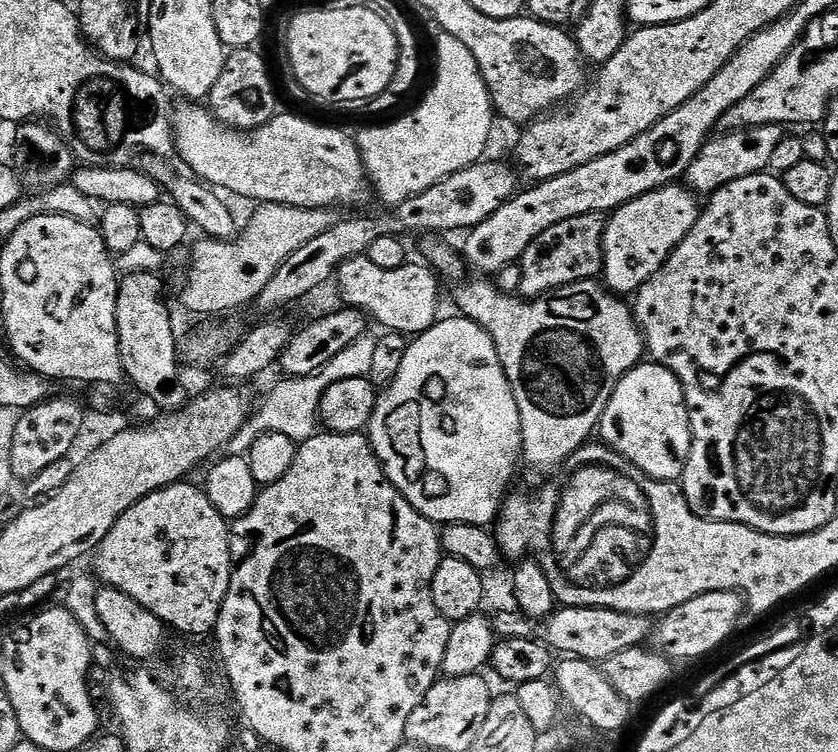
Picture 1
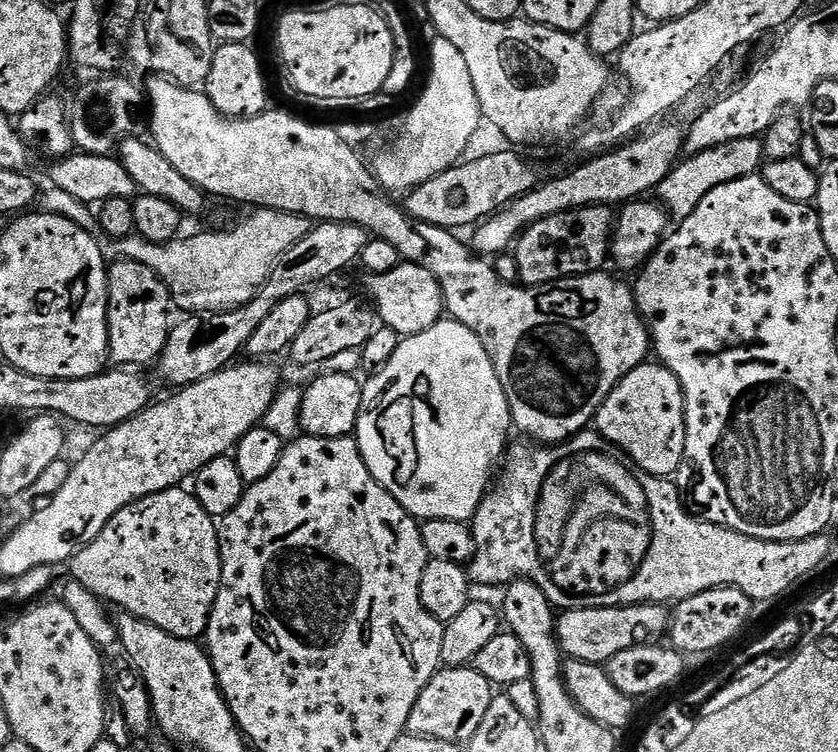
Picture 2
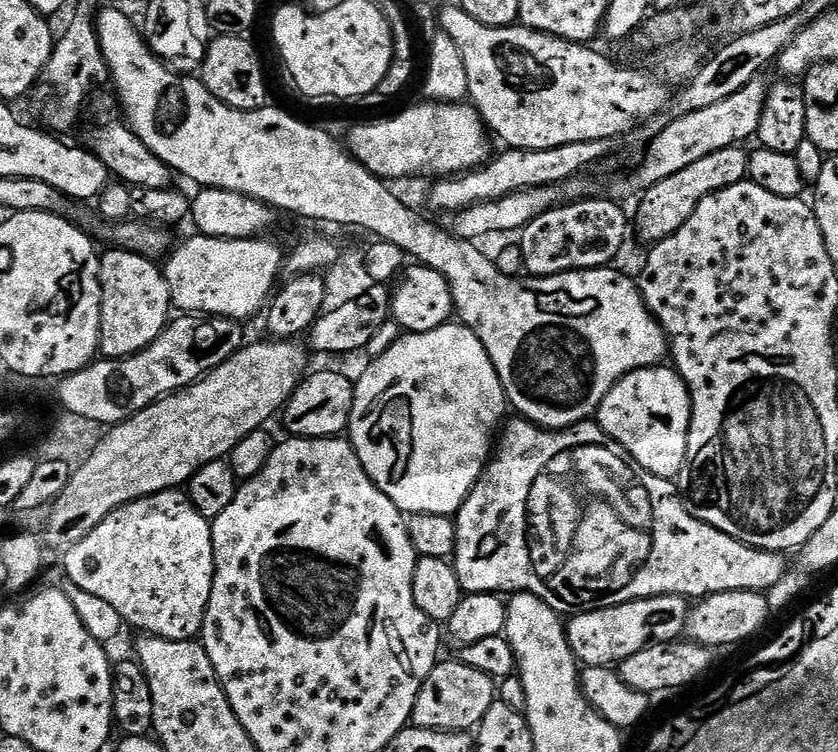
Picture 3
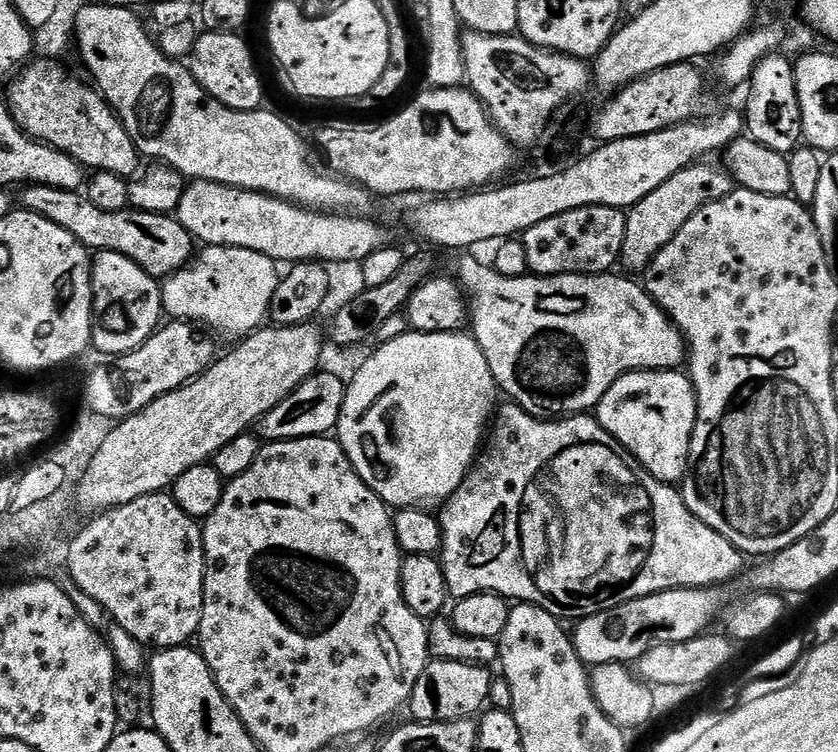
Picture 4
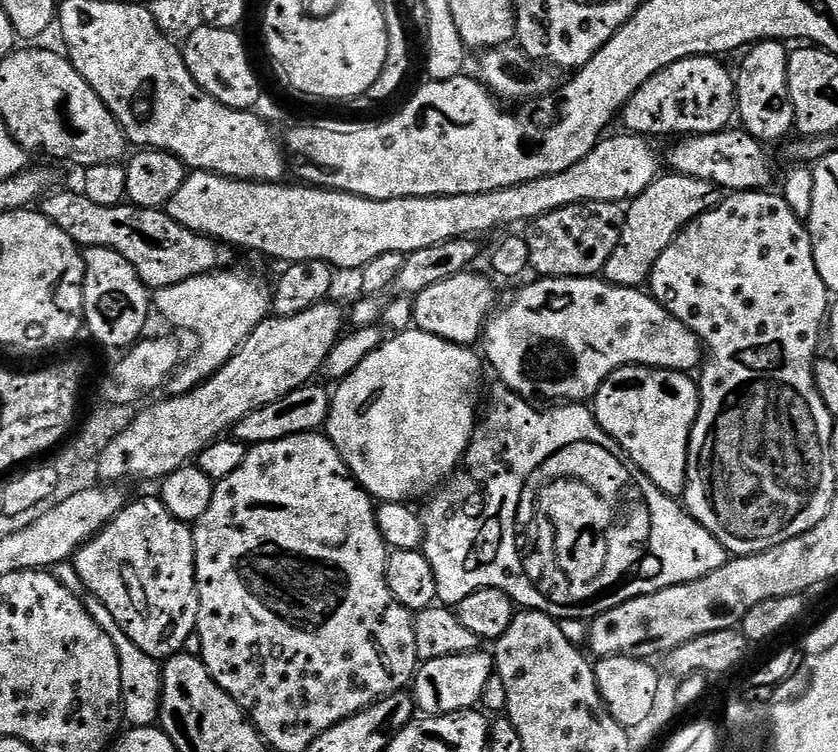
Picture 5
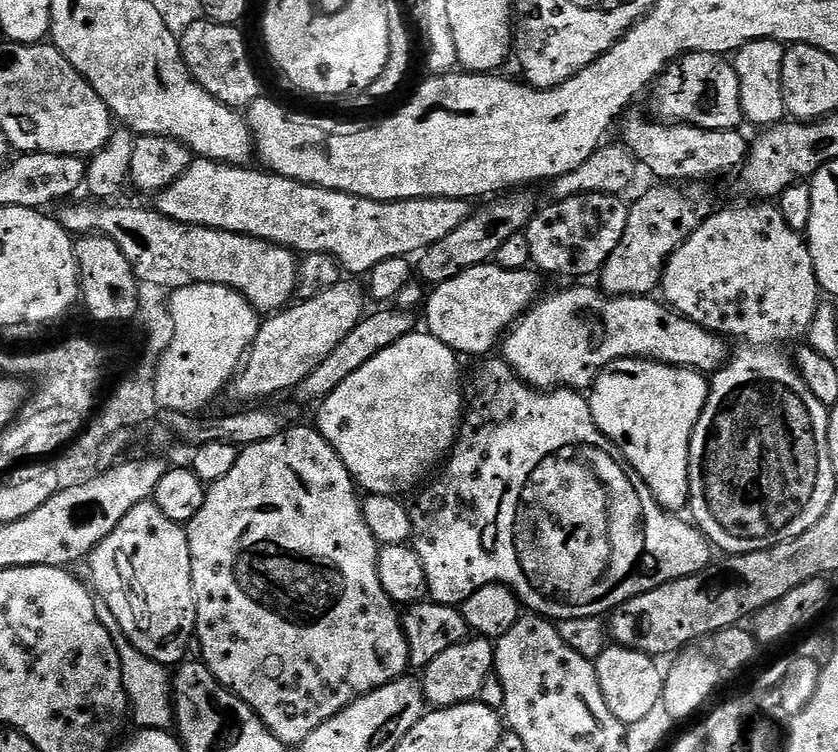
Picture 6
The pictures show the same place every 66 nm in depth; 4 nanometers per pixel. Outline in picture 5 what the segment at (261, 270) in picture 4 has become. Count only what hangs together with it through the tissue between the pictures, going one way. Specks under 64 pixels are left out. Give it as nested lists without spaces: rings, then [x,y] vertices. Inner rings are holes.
[[[217,270],[188,278],[174,286],[155,289],[154,308],[172,323],[173,329],[185,328],[196,335],[200,349],[185,359],[172,373],[166,388],[173,396],[194,390],[210,377],[244,345],[246,339],[263,320],[270,316],[270,292],[252,276],[233,270]]]

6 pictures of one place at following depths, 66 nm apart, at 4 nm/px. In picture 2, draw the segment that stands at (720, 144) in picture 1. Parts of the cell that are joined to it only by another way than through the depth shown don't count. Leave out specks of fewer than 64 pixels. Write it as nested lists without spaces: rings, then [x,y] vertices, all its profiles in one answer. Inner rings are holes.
[[[757,137],[738,138],[734,142],[726,142],[710,150],[693,152],[687,158],[681,159],[672,173],[654,189],[654,192],[655,195],[660,195],[659,203],[670,210],[673,217],[683,218],[690,215],[694,206],[698,206],[698,202],[702,202],[702,198],[706,198],[706,194],[710,194],[714,186],[734,182],[743,176],[757,175],[765,160],[763,143]]]

